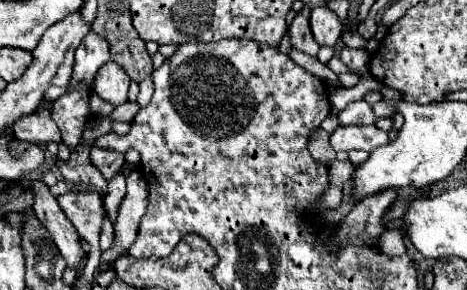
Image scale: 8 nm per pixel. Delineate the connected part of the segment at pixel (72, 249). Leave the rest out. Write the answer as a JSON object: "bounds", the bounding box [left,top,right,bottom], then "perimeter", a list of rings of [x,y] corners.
{"bounds":[34,183,84,265],"perimeter":[[[36,183],[34,191],[36,191],[34,211],[36,211],[38,221],[46,227],[50,239],[54,241],[54,245],[58,247],[58,251],[62,253],[66,263],[76,265],[78,261],[84,259],[84,253],[78,243],[80,235],[76,233],[76,229],[72,229],[72,223],[66,219],[58,201],[50,195],[50,191],[44,183]]]}

